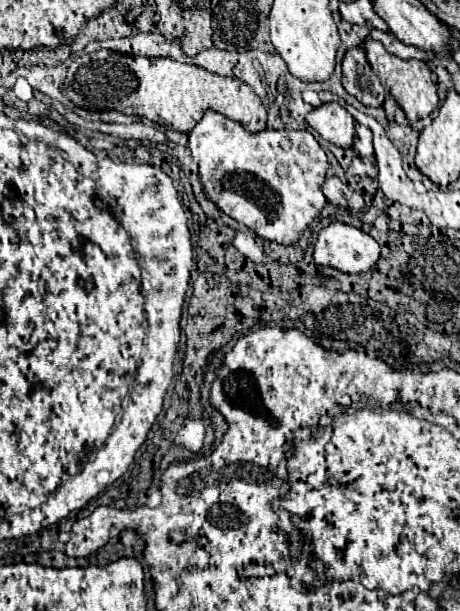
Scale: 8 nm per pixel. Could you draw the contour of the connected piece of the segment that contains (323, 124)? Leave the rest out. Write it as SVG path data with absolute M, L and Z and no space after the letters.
M326 102L306 114L306 124L324 140L340 148L350 148L354 142L354 118L338 102Z

